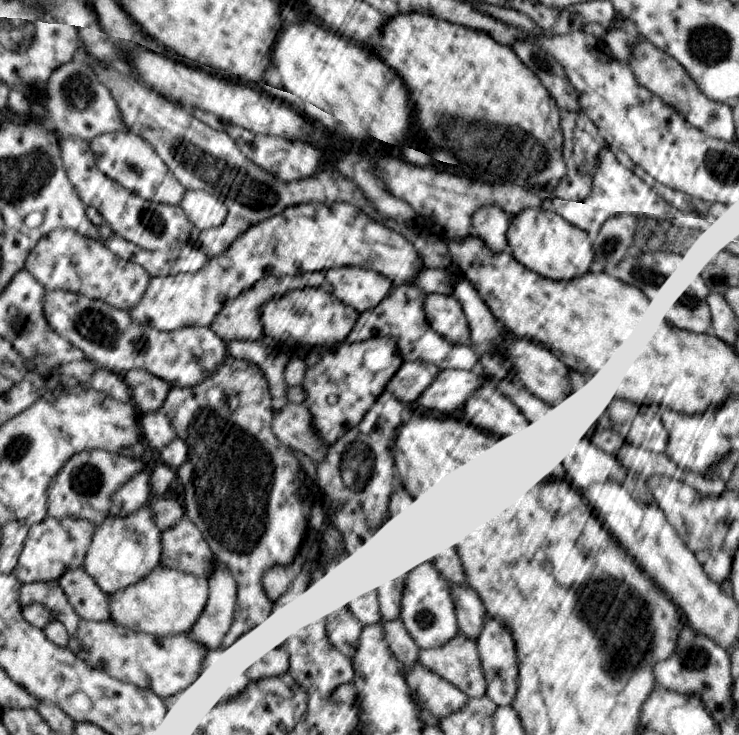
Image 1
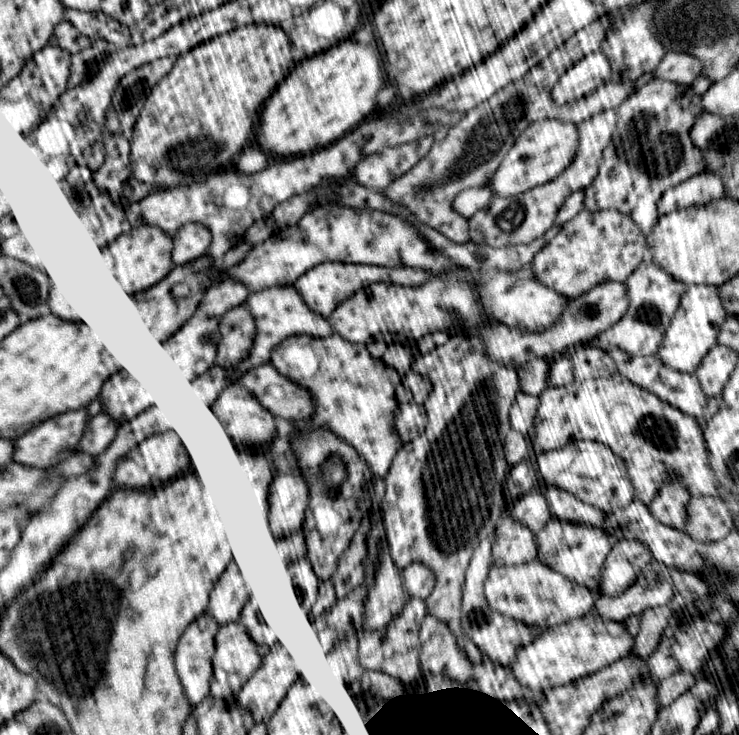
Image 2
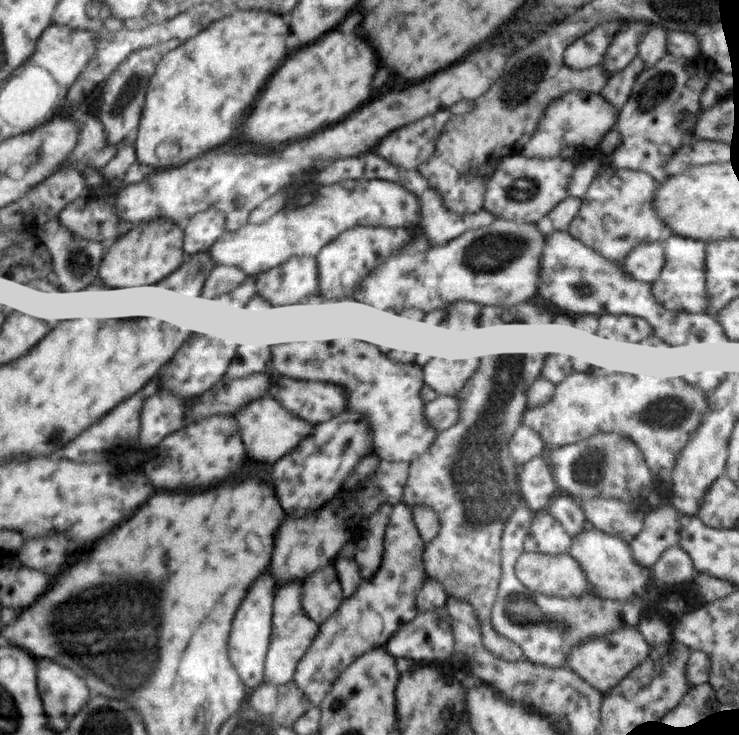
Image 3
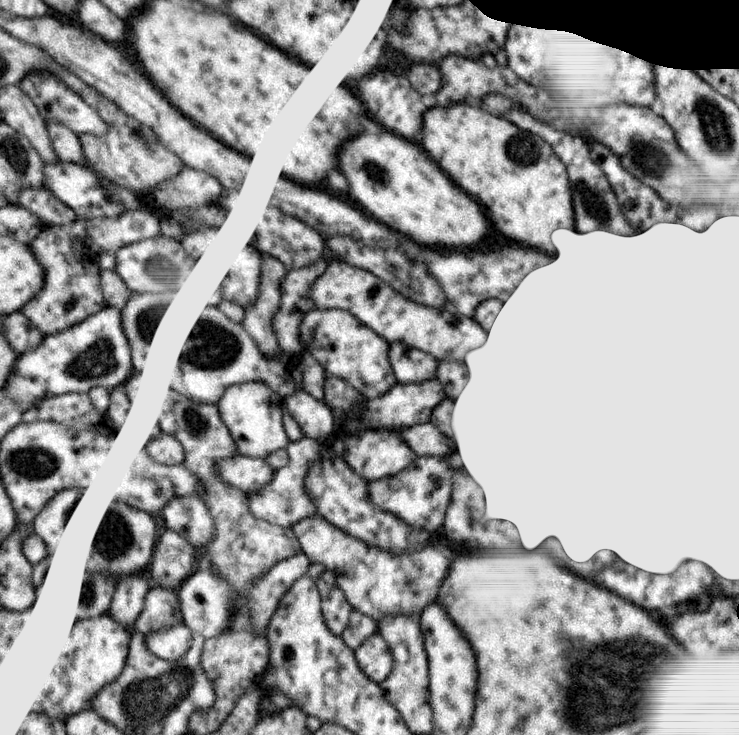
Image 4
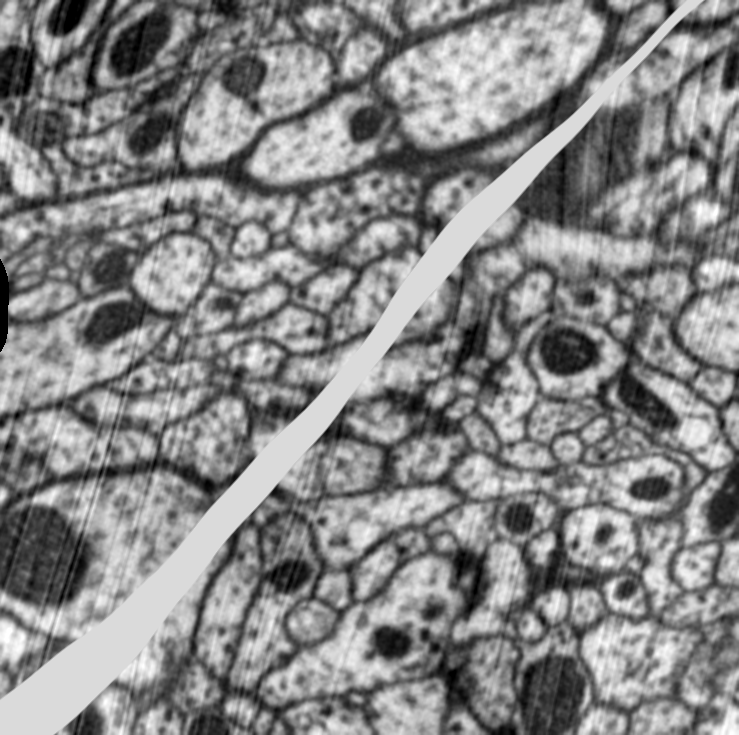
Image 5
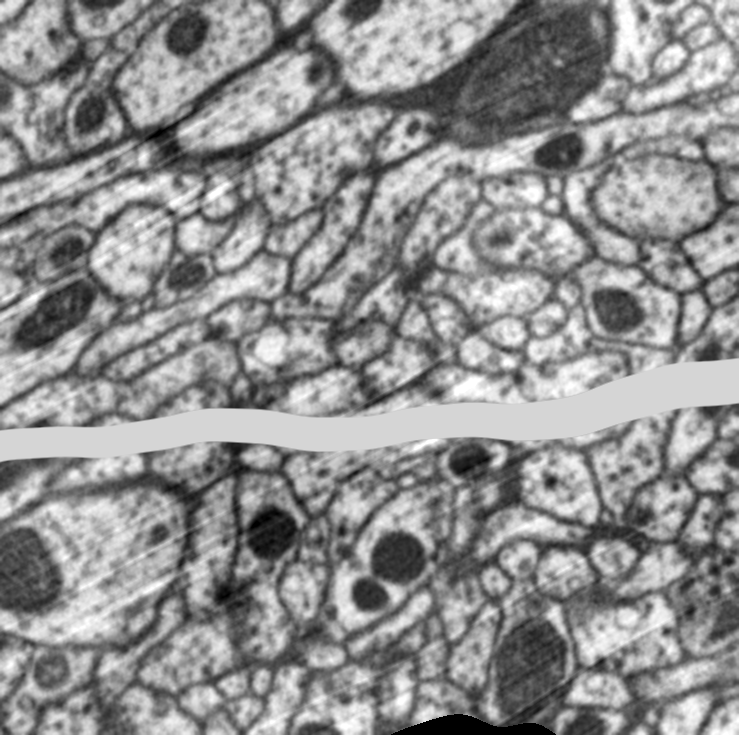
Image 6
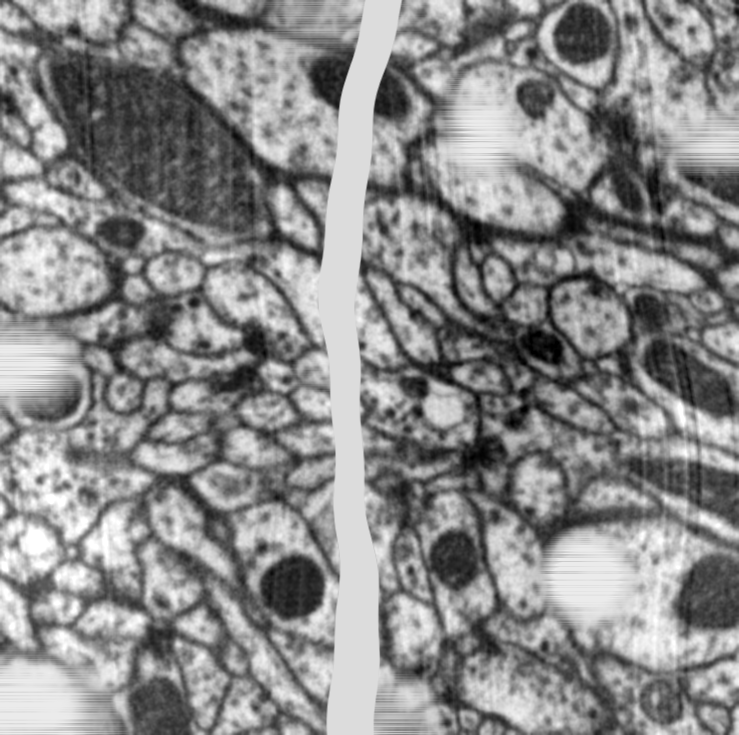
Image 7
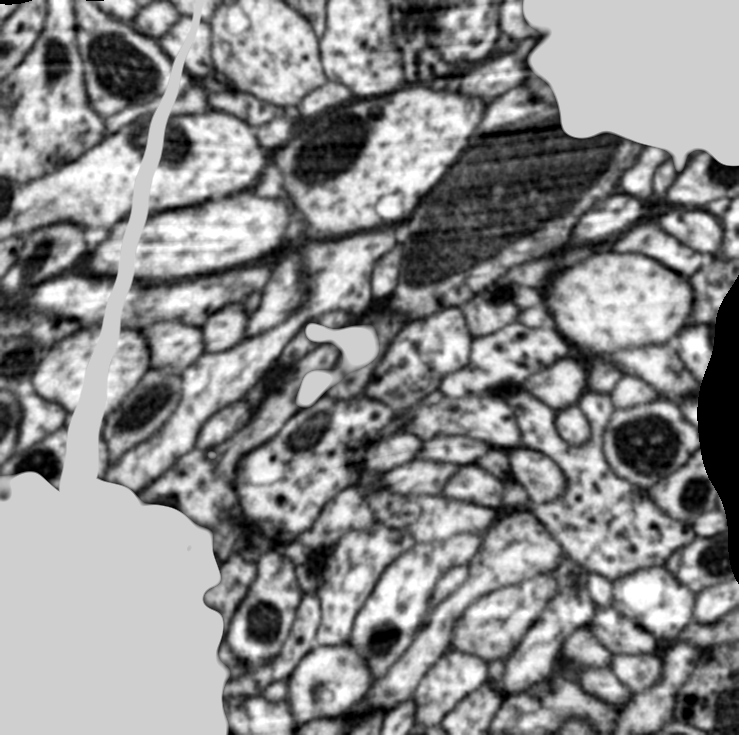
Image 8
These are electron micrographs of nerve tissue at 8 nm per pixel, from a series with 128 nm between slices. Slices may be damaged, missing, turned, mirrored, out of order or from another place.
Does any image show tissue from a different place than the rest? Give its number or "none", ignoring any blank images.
none

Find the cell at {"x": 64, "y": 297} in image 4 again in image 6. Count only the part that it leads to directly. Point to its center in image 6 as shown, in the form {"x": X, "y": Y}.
{"x": 611, "y": 245}

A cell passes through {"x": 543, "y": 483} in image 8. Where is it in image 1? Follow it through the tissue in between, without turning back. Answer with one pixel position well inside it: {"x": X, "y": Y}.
{"x": 292, "y": 425}

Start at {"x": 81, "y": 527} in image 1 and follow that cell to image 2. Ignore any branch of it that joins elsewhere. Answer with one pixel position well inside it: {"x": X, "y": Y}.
{"x": 676, "y": 550}

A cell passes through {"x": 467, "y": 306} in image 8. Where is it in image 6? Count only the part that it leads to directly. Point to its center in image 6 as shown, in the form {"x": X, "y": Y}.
{"x": 521, "y": 190}

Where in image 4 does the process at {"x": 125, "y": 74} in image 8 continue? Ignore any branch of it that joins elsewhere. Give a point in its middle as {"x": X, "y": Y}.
{"x": 645, "y": 146}

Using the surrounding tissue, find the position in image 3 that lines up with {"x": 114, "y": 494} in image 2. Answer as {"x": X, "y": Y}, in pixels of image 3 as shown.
{"x": 156, "y": 490}

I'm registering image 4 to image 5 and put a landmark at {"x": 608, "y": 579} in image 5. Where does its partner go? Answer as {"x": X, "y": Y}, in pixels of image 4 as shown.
{"x": 101, "y": 589}

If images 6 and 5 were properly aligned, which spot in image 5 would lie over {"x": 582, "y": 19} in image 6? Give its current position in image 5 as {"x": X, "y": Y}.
{"x": 655, "y": 97}

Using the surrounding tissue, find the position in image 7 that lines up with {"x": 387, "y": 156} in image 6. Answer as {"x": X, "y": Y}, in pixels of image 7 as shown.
{"x": 302, "y": 229}

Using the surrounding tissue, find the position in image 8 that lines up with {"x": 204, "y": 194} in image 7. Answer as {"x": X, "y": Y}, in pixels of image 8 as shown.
{"x": 470, "y": 239}

